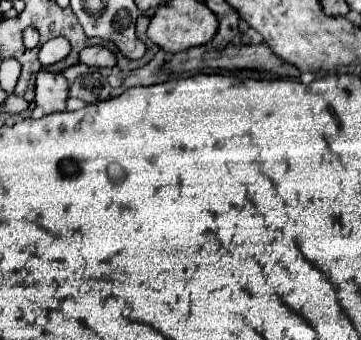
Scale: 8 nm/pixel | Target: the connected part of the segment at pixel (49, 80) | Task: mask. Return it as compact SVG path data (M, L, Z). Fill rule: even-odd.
M40 71L36 79L36 105L42 107L46 115L66 111L66 101L70 97L68 89L70 83L64 75Z

